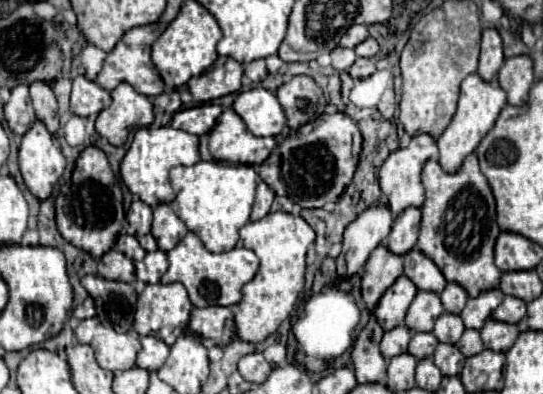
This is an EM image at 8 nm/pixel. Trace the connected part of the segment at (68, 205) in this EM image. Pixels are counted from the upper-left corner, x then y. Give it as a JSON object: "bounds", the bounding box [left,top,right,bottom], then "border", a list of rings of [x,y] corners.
{"bounds":[57,147,123,259],"border":[[[87,147],[77,159],[69,187],[63,187],[57,201],[57,229],[65,241],[91,253],[95,259],[115,247],[119,221],[123,223],[123,195],[111,165],[99,147]]]}

